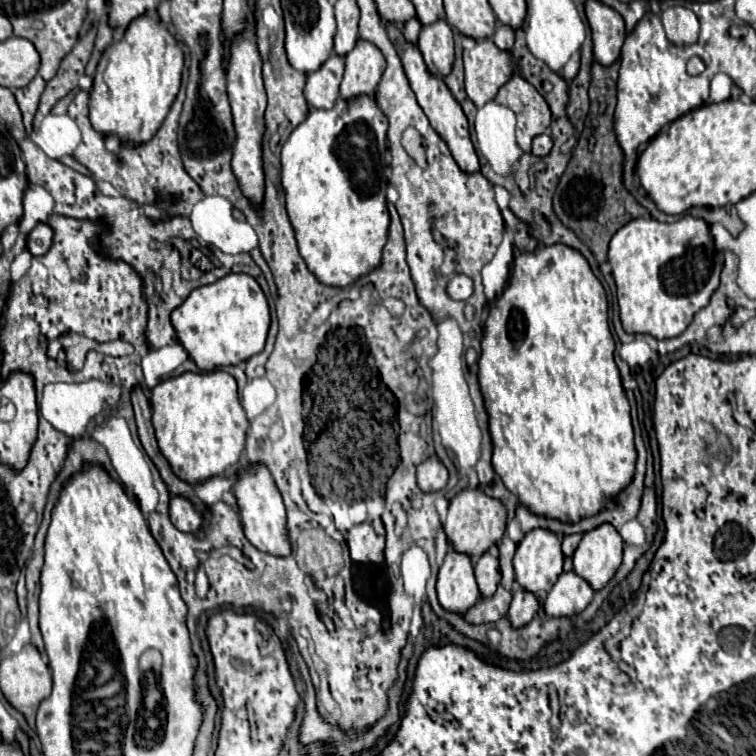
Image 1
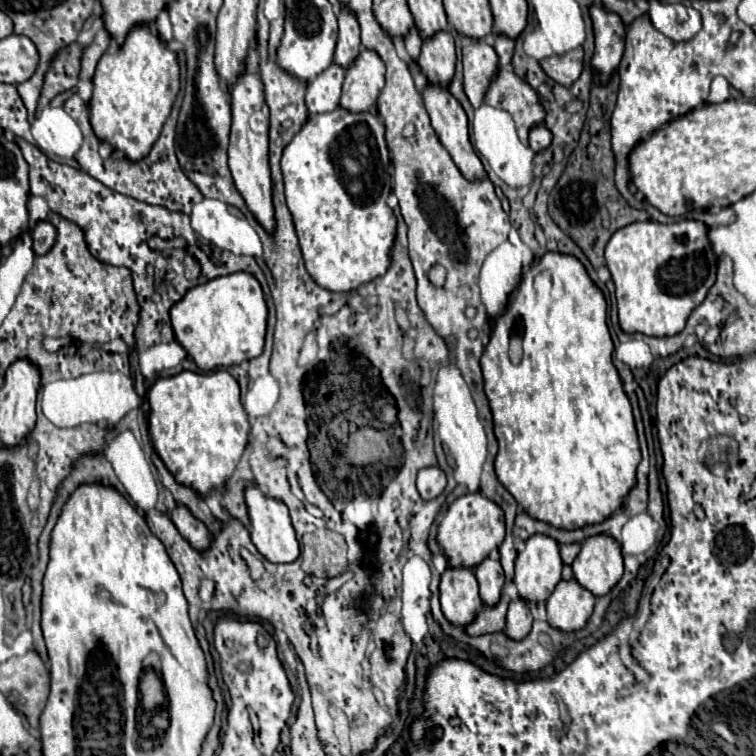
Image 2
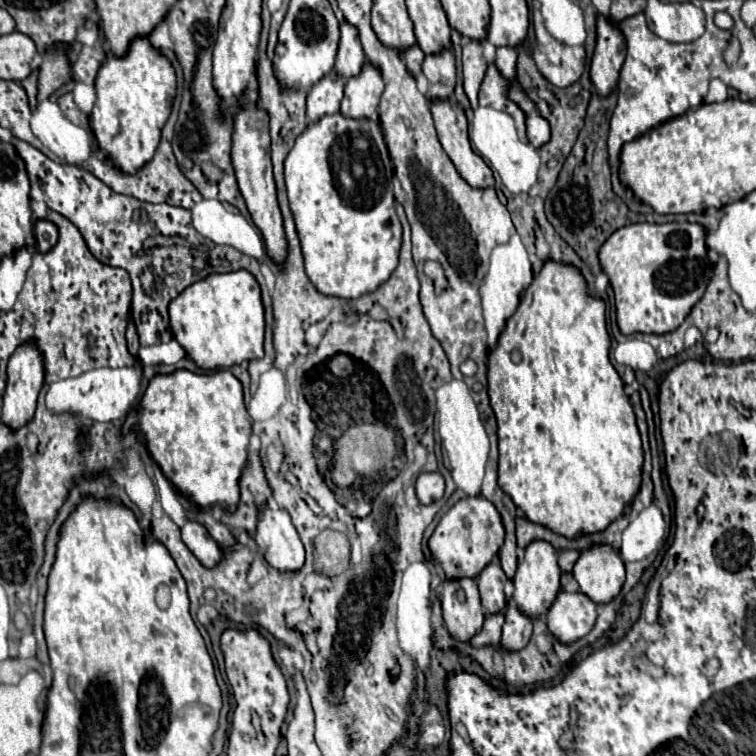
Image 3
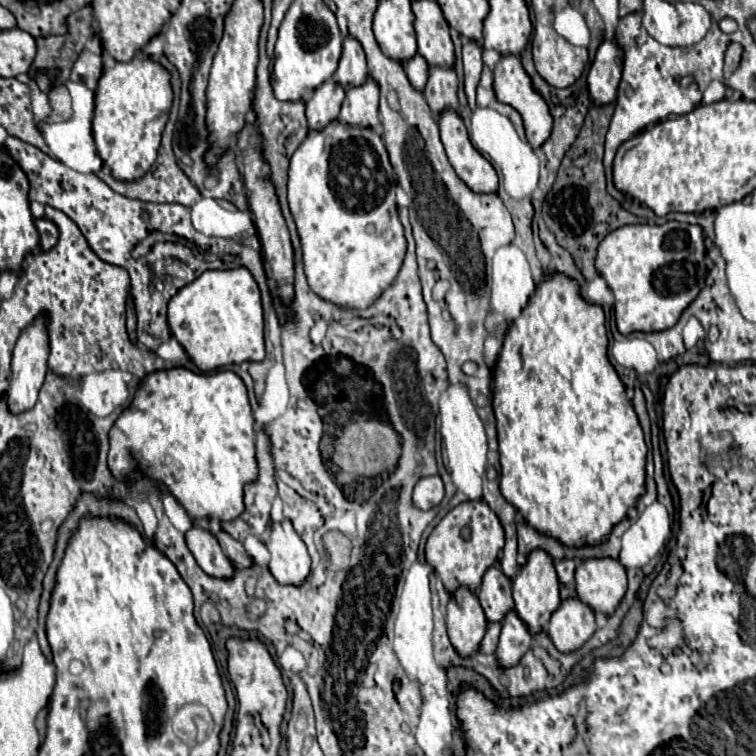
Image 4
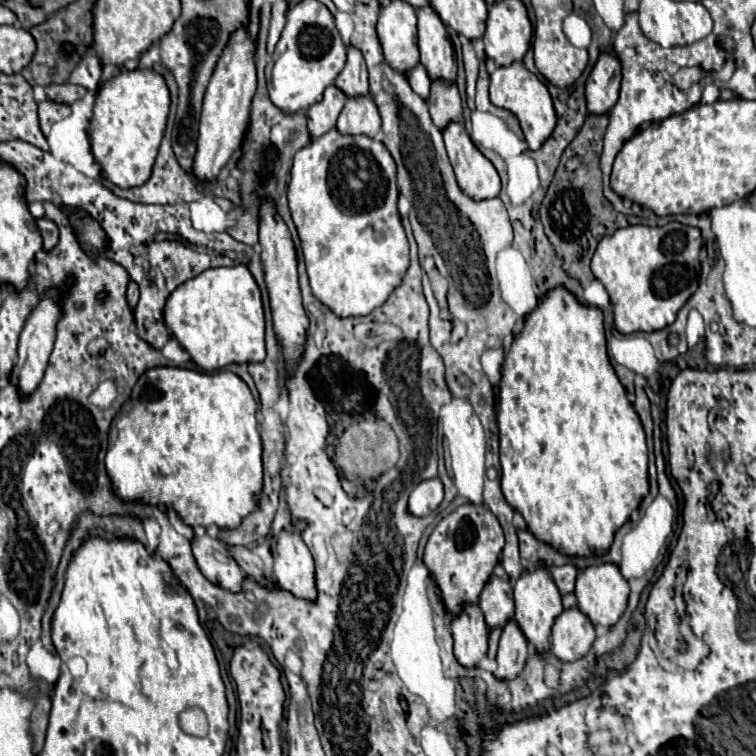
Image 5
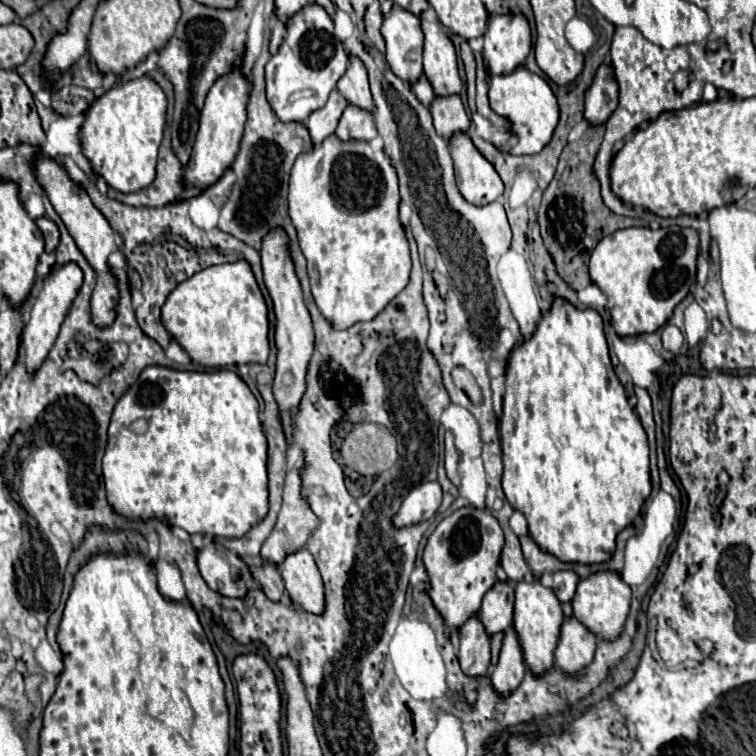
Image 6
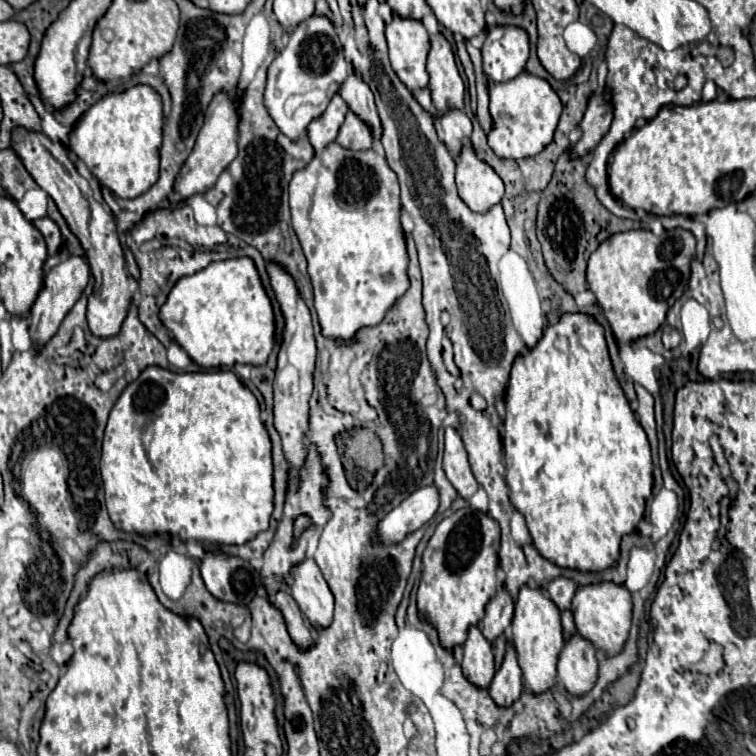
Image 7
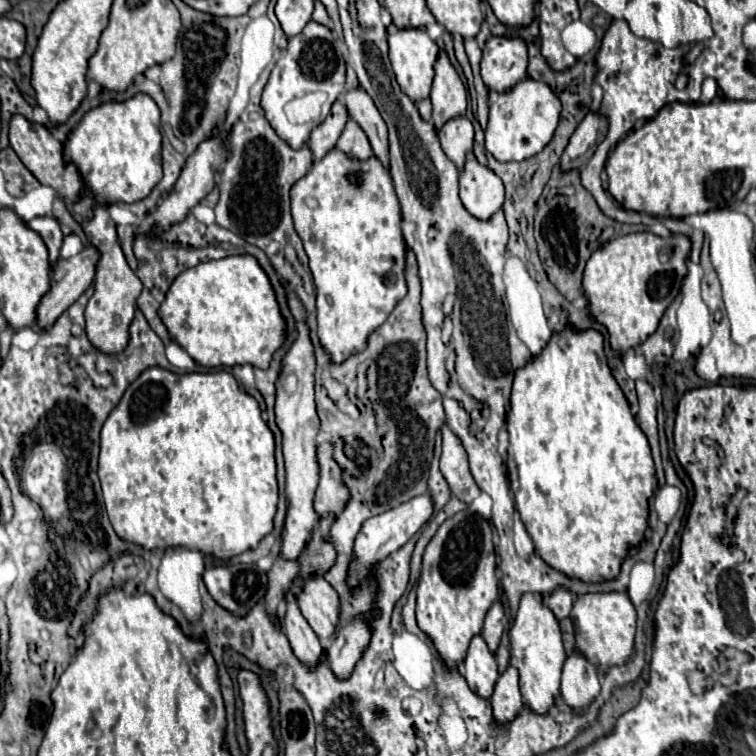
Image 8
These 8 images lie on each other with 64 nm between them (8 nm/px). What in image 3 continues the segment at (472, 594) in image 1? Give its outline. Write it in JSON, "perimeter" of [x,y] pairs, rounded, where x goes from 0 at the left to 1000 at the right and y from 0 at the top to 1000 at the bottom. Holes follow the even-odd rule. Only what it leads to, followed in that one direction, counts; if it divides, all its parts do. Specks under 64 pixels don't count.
{"perimeter":[[[601,765],[587,767],[585,810],[595,839],[611,849],[619,849],[640,823],[640,802],[632,788],[630,767]]]}

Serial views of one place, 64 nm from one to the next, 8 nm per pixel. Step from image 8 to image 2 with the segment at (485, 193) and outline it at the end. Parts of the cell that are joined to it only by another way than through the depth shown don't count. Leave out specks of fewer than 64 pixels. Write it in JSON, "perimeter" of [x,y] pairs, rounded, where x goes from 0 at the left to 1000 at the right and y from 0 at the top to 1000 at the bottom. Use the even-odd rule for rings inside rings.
{"perimeter":[[[571,108],[561,111],[561,116],[558,116],[558,132],[561,132],[563,148],[566,148],[569,159],[571,159],[571,169],[577,172],[585,193],[595,201],[598,212],[603,214],[603,220],[614,230],[614,235],[619,235],[619,238],[640,235],[643,228],[640,228],[640,220],[635,214],[632,204],[627,201],[627,196],[622,190],[622,183],[619,183],[619,156],[616,156],[614,143],[608,140],[608,135],[593,119],[587,119],[585,114],[571,111]]]}

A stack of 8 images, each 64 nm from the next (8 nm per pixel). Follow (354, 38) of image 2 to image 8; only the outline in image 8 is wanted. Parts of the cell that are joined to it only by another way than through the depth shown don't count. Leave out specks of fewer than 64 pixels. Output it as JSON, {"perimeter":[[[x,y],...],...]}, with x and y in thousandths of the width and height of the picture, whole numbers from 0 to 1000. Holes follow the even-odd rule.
{"perimeter":[[[479,114],[460,116],[455,124],[455,138],[460,143],[460,151],[476,164],[476,169],[484,175],[495,204],[513,220],[513,175],[511,164],[497,146],[492,130]]]}

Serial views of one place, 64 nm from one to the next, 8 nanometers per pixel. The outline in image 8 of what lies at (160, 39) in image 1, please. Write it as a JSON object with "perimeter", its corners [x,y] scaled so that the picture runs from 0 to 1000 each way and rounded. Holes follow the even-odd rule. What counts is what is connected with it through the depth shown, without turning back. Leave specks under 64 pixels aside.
{"perimeter":[[[190,122],[164,135],[135,135],[114,148],[106,164],[90,180],[85,193],[87,214],[98,214],[124,254],[124,265],[108,262],[98,270],[98,280],[108,288],[122,286],[124,270],[180,267],[198,257],[214,235],[212,214],[212,143]]]}

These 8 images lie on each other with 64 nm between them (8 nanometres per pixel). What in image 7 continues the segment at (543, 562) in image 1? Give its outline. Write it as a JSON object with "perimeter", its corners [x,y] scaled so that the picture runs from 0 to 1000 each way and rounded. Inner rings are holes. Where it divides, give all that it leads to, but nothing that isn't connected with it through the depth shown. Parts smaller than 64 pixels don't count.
{"perimeter":[[[690,775],[683,794],[680,820],[677,820],[677,852],[685,862],[685,876],[693,892],[693,910],[704,915],[720,915],[735,902],[735,876],[746,854],[741,807],[722,786],[720,778]]]}

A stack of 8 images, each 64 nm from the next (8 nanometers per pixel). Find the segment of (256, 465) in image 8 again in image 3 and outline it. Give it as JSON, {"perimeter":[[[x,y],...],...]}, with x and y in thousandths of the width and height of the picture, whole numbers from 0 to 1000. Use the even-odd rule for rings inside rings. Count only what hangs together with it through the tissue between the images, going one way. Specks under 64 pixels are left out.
{"perimeter":[[[233,489],[228,495],[209,495],[198,503],[188,529],[185,529],[185,540],[183,540],[183,566],[193,582],[193,590],[198,595],[198,601],[204,603],[204,608],[212,614],[214,624],[220,627],[220,632],[243,653],[251,653],[251,661],[265,669],[265,672],[275,672],[278,667],[291,667],[291,669],[302,669],[304,675],[312,672],[315,667],[315,632],[317,632],[317,624],[320,624],[320,616],[325,611],[325,590],[328,590],[328,582],[331,582],[331,574],[333,574],[333,561],[331,561],[331,550],[325,545],[325,537],[323,537],[323,524],[320,524],[320,508],[315,500],[307,497],[304,489],[286,489],[286,492],[275,492],[275,495],[257,495],[251,489]]]}

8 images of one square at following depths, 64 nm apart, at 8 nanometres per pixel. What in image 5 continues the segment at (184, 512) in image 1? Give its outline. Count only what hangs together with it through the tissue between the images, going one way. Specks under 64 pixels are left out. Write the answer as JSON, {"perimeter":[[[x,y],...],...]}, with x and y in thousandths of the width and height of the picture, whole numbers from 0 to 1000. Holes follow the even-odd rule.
{"perimeter":[[[275,706],[265,712],[257,709],[254,730],[262,743],[262,751],[278,770],[291,772],[302,780],[317,780],[317,770],[325,765],[325,759],[312,746],[312,741],[304,738],[299,722],[288,712],[278,712]]]}

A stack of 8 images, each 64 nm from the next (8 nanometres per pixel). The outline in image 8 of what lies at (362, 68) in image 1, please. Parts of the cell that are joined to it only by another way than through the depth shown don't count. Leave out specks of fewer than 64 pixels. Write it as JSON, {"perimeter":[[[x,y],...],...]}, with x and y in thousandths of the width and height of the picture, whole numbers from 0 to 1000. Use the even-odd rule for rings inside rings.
{"perimeter":[[[460,156],[458,167],[452,172],[452,180],[447,183],[444,196],[455,198],[458,204],[466,204],[468,209],[487,209],[487,206],[492,206],[492,193],[487,188],[487,180],[481,177],[481,172],[466,156]]]}

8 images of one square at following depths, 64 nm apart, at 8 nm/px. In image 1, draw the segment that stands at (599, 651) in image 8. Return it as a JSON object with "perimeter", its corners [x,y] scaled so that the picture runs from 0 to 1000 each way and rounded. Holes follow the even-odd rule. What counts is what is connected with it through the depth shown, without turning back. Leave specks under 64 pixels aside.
{"perimeter":[[[799,690],[780,704],[772,704],[762,730],[759,754],[780,770],[786,780],[794,780],[817,754],[823,743],[825,714],[817,701]]]}

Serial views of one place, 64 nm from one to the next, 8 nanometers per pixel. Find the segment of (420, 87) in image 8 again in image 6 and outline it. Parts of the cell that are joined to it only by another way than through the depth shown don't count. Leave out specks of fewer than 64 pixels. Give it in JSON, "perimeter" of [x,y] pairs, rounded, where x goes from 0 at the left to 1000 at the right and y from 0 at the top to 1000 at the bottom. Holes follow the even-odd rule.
{"perimeter":[[[519,8],[503,37],[511,56],[511,82],[534,108],[548,108],[558,98],[556,24],[545,16]]]}

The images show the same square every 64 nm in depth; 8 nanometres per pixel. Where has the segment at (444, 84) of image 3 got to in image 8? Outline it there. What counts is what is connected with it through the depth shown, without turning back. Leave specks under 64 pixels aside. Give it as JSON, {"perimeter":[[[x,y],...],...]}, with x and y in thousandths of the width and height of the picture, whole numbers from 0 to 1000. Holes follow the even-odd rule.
{"perimeter":[[[603,153],[593,159],[585,169],[579,169],[579,183],[590,206],[608,222],[614,220],[614,209],[624,198],[627,169],[616,153]]]}

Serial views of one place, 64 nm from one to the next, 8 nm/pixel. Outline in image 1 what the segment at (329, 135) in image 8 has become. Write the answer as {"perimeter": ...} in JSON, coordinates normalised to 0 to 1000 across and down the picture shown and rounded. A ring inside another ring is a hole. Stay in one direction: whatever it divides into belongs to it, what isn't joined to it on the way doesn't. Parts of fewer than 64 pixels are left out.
{"perimeter":[[[437,71],[437,77],[418,93],[405,101],[402,127],[410,143],[439,143],[447,124],[447,114],[455,98],[455,77]]]}

